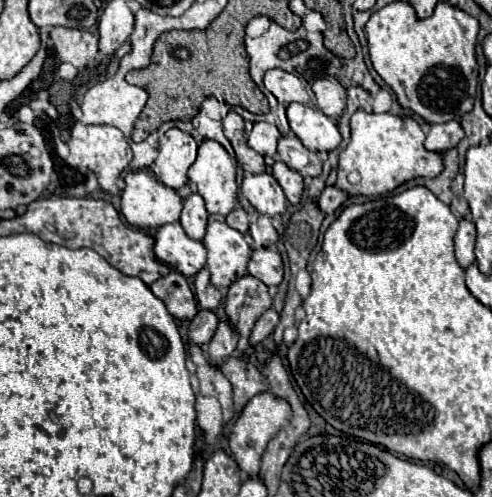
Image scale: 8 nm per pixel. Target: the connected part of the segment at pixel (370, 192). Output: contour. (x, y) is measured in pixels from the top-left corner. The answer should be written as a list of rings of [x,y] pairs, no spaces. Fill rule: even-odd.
[[[358,110],[350,120],[350,128],[352,128],[352,138],[350,138],[346,150],[340,152],[338,180],[336,180],[336,188],[346,192],[348,196],[360,196],[360,194],[364,194],[364,196],[386,196],[388,192],[394,192],[398,186],[406,184],[412,178],[418,178],[418,176],[436,178],[442,172],[442,156],[424,148],[426,136],[420,130],[418,122],[412,118],[398,118],[392,114],[374,114],[374,112],[368,114],[364,110]],[[353,170],[360,172],[362,177],[360,179],[353,178]]]

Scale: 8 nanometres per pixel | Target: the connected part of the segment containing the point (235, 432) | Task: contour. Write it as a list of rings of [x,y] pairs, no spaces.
[[[262,392],[258,396],[254,396],[248,406],[242,410],[242,414],[238,416],[234,428],[232,428],[232,434],[230,434],[230,450],[232,450],[232,456],[236,460],[236,464],[240,466],[240,470],[244,470],[250,478],[252,476],[258,476],[258,468],[260,468],[260,456],[262,452],[266,450],[266,444],[268,440],[288,424],[290,420],[290,406],[286,400],[280,400],[276,396],[272,396],[270,392]]]

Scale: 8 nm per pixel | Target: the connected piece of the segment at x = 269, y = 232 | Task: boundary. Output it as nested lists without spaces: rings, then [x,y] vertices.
[[[258,214],[250,222],[250,236],[252,236],[255,248],[268,248],[278,242],[278,234],[266,214]]]

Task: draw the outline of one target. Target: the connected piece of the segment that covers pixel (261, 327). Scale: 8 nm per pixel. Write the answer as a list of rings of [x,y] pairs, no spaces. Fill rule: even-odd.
[[[274,308],[266,310],[266,312],[258,318],[258,322],[254,324],[254,328],[252,328],[250,344],[252,344],[252,346],[256,346],[258,342],[262,342],[262,340],[264,340],[264,338],[274,330],[274,326],[278,324],[278,320],[280,320],[280,316],[274,312]]]

